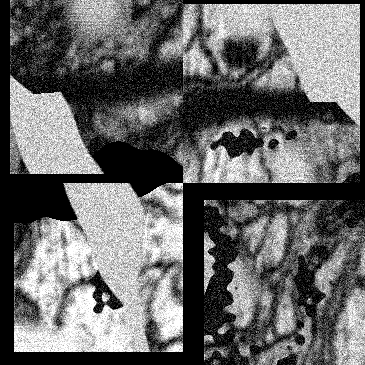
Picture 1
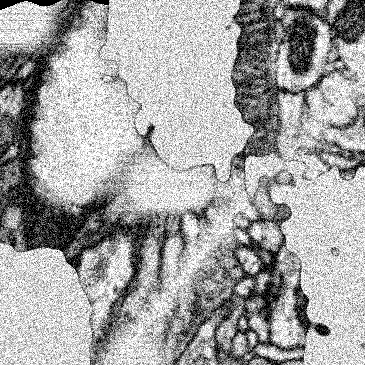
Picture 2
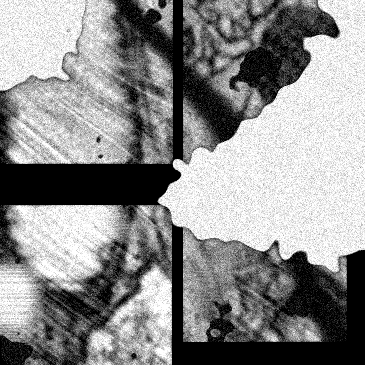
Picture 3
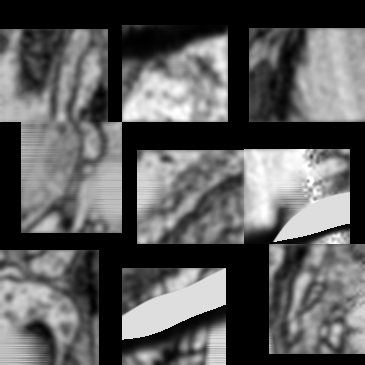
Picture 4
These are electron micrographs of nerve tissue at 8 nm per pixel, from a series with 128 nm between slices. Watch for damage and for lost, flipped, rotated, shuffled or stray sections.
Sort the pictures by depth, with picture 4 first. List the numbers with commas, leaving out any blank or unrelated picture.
4, 3, 2, 1

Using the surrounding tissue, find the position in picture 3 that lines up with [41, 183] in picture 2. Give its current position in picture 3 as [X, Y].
[48, 301]

